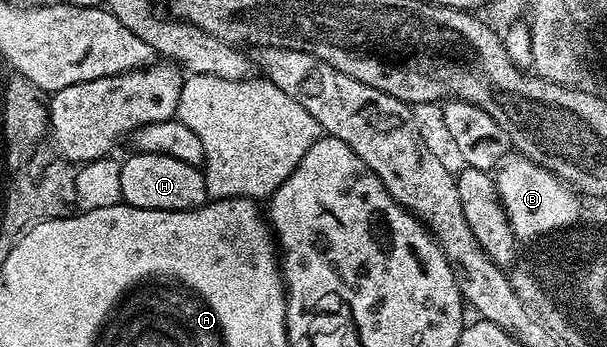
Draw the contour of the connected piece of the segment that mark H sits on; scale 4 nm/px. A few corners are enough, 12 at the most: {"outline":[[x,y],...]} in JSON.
{"outline":[[165,154],[118,165],[122,203],[192,212],[206,175]]}

